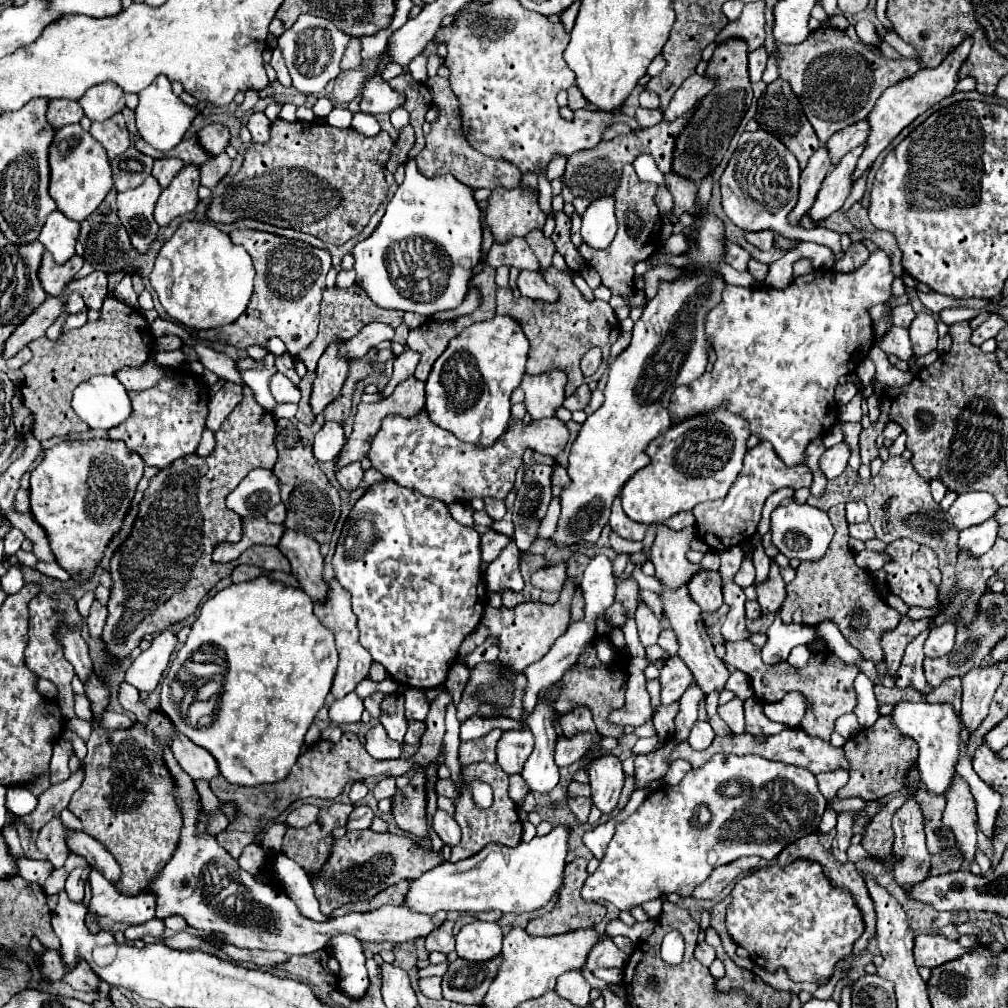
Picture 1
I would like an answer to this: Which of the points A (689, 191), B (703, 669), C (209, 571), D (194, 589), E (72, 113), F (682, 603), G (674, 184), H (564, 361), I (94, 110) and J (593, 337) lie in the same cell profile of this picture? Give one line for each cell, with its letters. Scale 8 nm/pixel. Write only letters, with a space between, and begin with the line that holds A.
A G
B F
C D
E
H J
I

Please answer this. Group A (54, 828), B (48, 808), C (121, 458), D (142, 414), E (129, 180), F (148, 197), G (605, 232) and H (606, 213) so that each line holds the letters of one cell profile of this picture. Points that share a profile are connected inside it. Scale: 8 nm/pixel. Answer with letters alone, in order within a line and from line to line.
A
B
C
D
E
F
G H

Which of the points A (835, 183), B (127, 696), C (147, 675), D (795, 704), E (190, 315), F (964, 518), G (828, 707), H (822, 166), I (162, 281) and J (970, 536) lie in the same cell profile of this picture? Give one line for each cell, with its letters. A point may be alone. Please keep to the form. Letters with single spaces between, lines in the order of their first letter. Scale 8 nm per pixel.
A
B
C
D
E I
F
G
H
J

